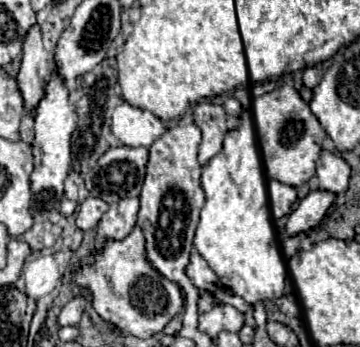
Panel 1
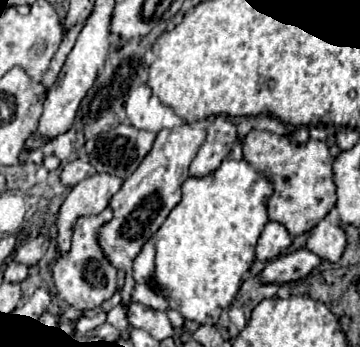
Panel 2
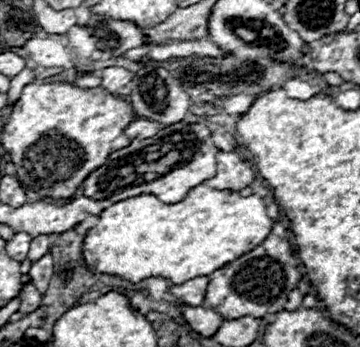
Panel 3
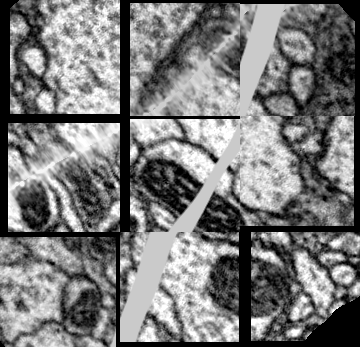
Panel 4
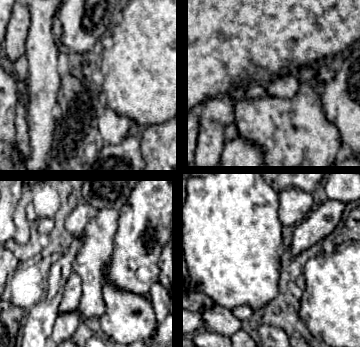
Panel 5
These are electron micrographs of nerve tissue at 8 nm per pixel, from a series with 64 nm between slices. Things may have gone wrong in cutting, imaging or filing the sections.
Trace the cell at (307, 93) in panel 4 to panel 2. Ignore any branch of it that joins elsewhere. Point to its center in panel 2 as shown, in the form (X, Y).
(295, 267)

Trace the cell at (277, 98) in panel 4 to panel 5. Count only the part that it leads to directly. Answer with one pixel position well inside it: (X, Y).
(295, 205)

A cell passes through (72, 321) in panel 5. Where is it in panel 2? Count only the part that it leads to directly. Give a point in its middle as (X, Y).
(15, 273)

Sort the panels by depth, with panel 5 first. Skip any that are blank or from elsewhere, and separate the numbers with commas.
5, 2, 1, 3, 4

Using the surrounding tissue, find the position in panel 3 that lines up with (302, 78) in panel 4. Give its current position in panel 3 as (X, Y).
(213, 322)

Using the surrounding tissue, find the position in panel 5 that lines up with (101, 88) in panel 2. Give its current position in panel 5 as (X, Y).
(69, 121)

